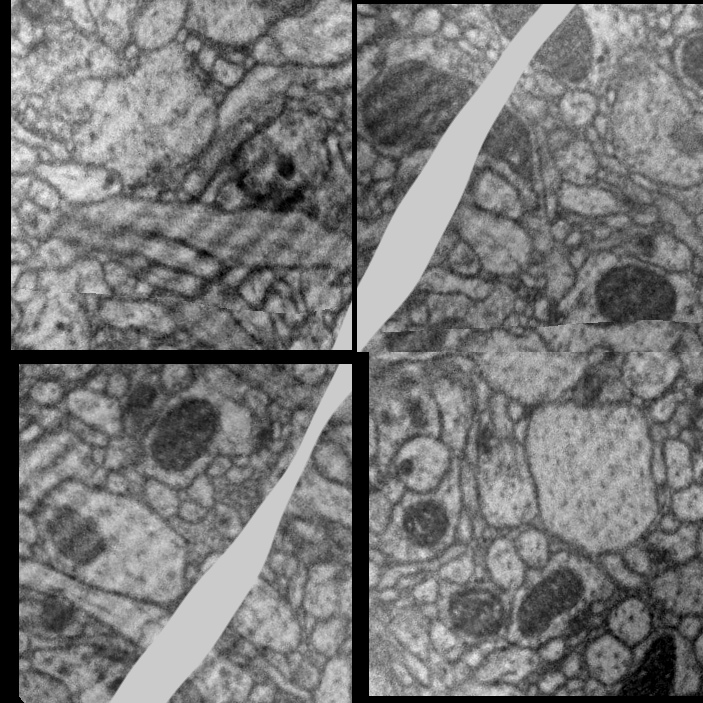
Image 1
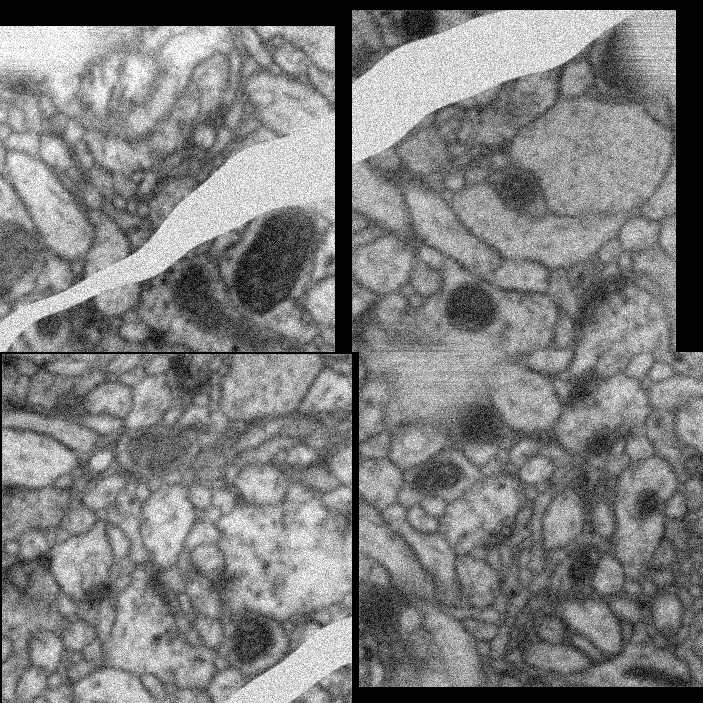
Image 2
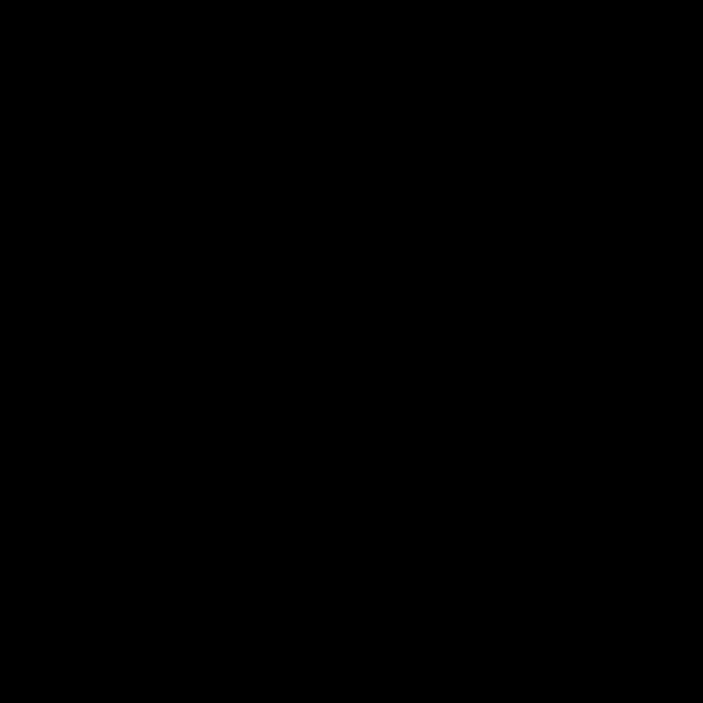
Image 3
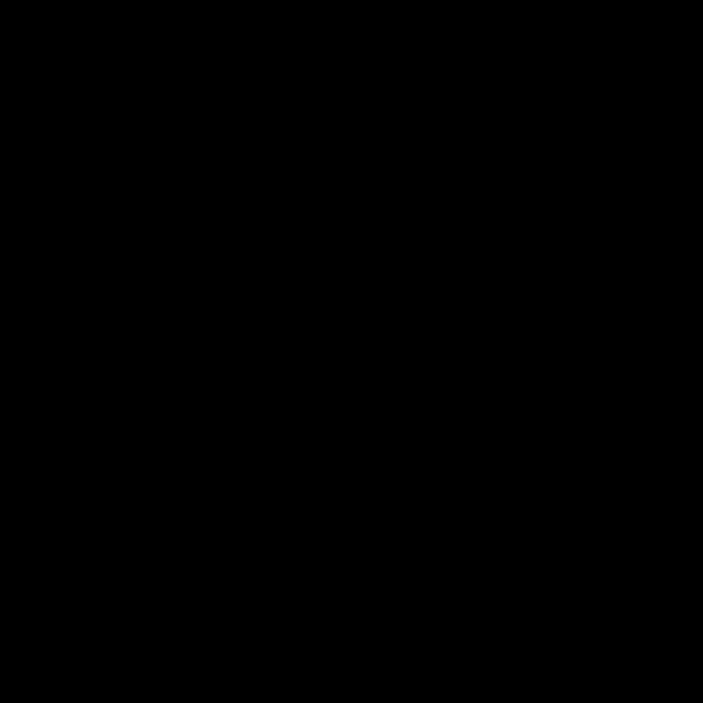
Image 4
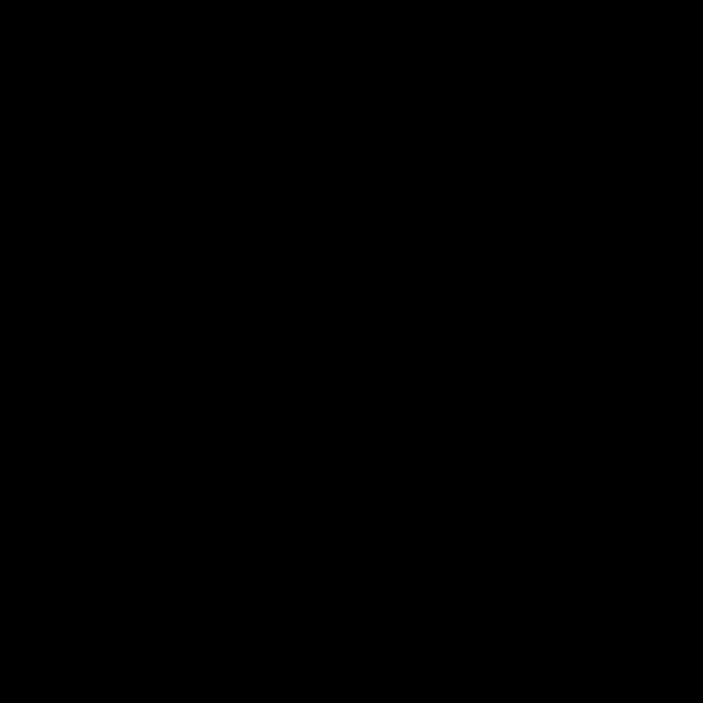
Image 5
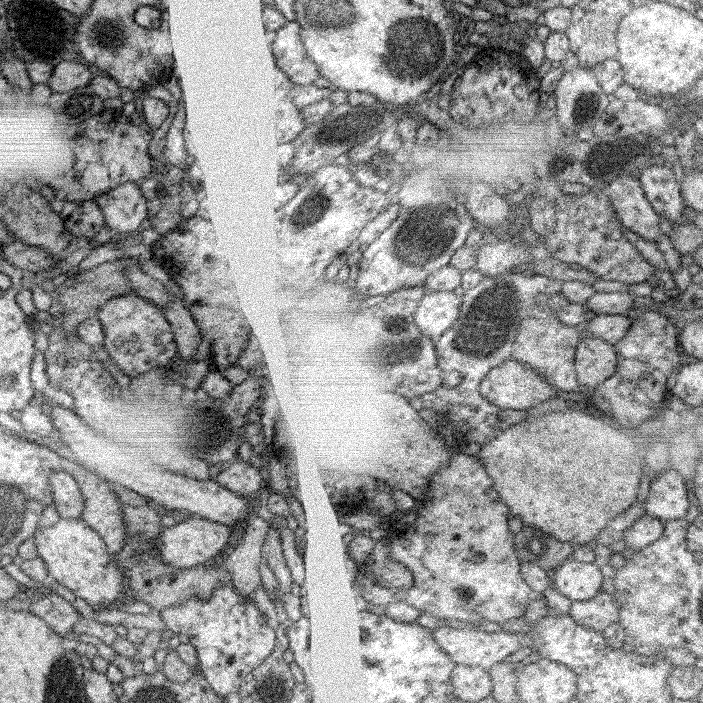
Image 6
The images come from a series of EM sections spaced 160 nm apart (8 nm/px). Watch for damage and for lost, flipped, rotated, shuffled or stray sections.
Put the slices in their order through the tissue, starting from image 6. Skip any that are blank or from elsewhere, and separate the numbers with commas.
6, 1, 2

